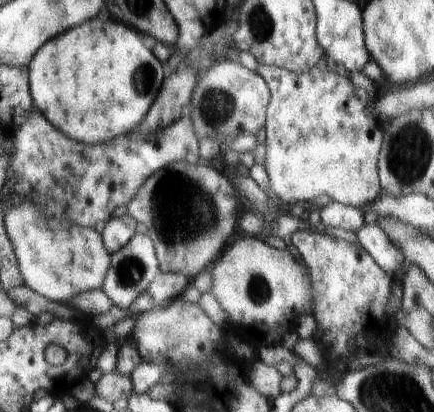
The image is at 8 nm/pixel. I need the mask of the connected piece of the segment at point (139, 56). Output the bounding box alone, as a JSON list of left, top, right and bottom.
[30,17,164,144]

